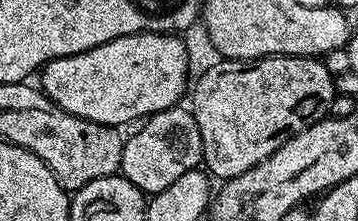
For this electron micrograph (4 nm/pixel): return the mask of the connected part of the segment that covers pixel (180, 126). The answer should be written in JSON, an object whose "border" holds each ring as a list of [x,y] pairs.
{"border":[[[175,106],[157,112],[155,116],[147,116],[134,130],[131,136],[125,137],[122,145],[120,172],[143,194],[153,194],[172,186],[172,182],[176,182],[180,174],[188,174],[188,170],[198,168],[202,164],[200,126],[196,126],[193,112],[185,107]]]}

